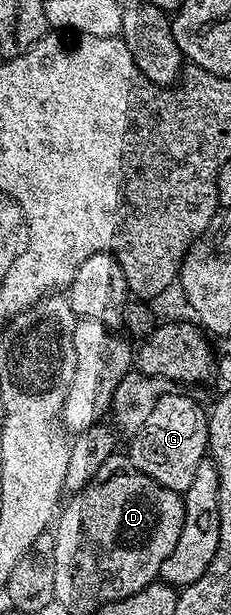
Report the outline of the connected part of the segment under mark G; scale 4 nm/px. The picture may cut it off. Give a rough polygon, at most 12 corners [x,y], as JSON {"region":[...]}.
{"region":[[167,391],[127,454],[184,494],[207,453],[206,408]]}

